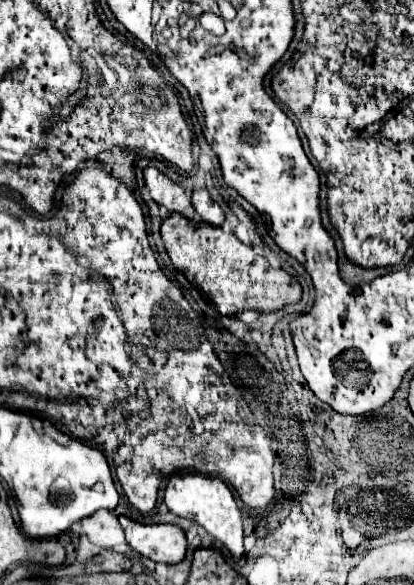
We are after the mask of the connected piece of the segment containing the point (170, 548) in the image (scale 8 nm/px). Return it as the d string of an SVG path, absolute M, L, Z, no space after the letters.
M118 517L126 533L126 541L140 555L162 561L162 563L180 563L186 555L186 535L176 525L144 525L132 521L130 517Z

